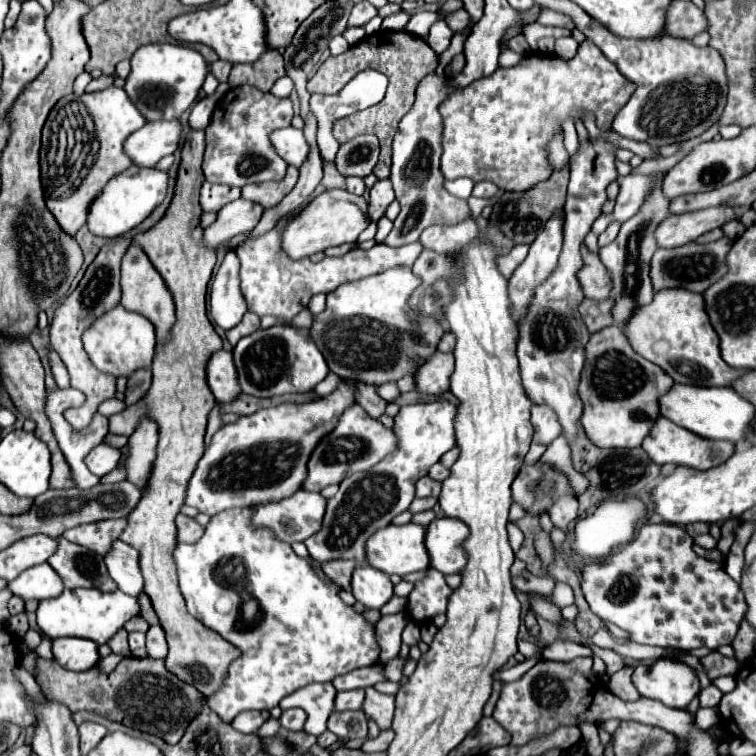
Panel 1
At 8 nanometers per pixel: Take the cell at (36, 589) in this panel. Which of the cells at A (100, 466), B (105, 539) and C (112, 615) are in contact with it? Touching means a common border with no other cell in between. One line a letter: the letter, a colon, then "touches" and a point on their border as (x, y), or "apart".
A: apart
B: apart
C: touches (52, 597)

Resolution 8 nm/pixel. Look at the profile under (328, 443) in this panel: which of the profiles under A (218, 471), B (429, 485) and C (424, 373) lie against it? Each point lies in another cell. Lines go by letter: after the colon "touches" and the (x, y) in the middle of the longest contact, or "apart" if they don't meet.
A: touches (318, 442)
B: apart
C: apart

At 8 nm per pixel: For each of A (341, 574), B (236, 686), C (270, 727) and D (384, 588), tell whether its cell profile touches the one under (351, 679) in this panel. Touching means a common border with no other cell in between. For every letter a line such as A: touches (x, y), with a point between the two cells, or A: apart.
A: apart
B: touches (353, 669)
C: apart
D: apart

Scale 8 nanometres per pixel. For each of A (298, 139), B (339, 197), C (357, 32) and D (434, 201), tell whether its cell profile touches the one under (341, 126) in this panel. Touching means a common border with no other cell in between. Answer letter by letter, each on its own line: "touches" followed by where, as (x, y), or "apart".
A: apart
B: apart
C: touches (358, 42)
D: touches (402, 118)

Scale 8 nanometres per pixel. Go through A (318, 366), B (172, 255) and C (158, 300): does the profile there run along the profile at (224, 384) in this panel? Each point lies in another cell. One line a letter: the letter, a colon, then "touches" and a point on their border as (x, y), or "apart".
A: touches (236, 372)
B: touches (205, 373)
C: apart

